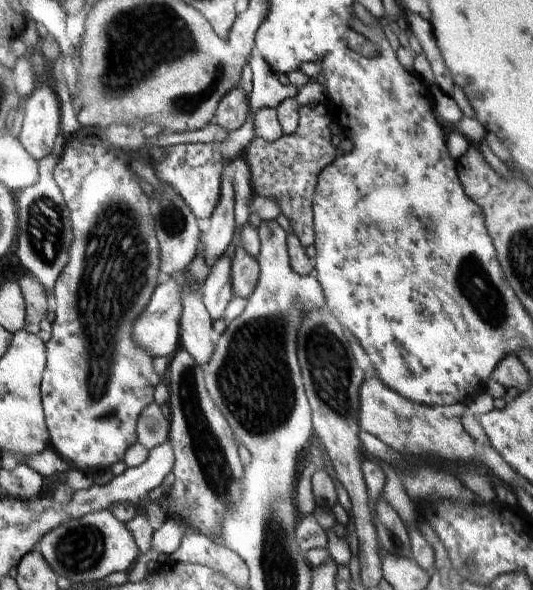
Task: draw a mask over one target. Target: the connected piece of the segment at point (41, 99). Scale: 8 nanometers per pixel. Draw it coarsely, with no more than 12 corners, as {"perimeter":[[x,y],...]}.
{"perimeter":[[47,86],[26,100],[18,139],[37,162],[62,132],[61,103]]}

